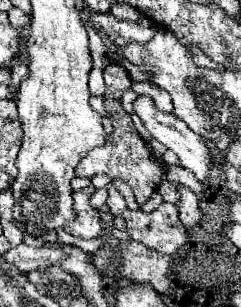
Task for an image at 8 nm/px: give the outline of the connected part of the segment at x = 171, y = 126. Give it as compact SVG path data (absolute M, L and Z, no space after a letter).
M138 95L138 99L134 101L134 113L142 119L144 127L148 129L148 133L150 133L156 141L164 143L168 149L172 149L172 151L178 155L182 167L190 169L200 181L204 181L204 179L210 175L212 155L210 155L210 151L208 151L204 139L202 139L200 135L196 135L182 119L176 119L174 113L162 113L162 111L158 111L156 105L154 105L154 99L148 97L148 95Z

